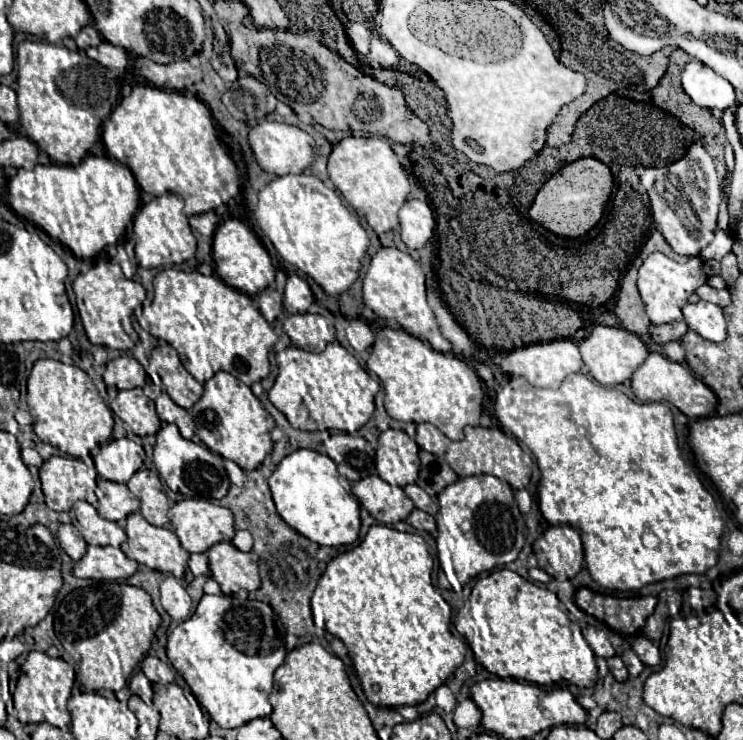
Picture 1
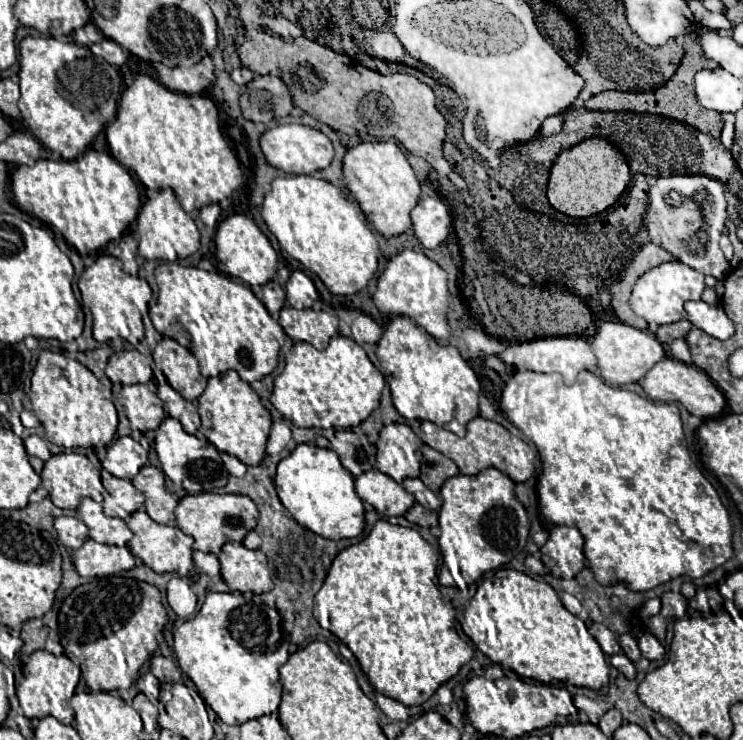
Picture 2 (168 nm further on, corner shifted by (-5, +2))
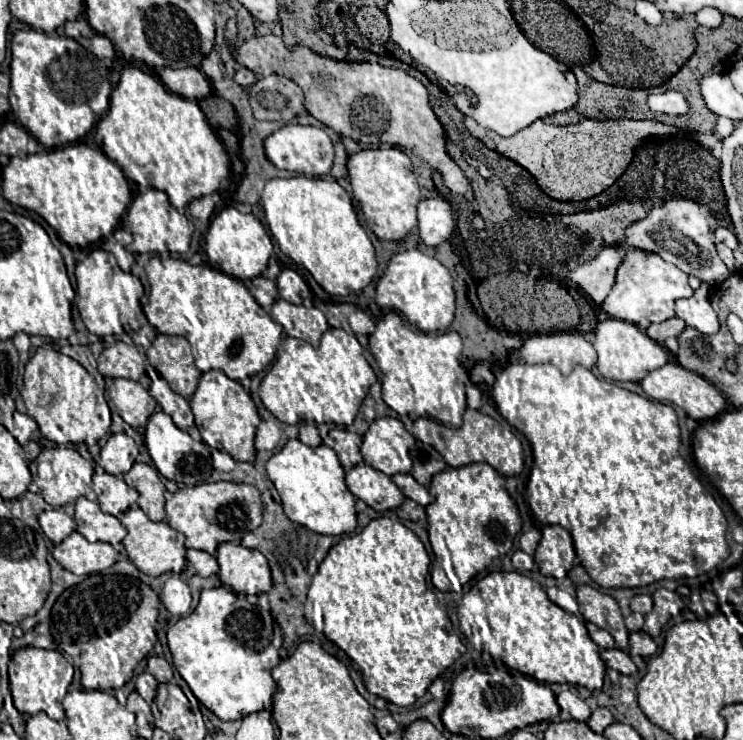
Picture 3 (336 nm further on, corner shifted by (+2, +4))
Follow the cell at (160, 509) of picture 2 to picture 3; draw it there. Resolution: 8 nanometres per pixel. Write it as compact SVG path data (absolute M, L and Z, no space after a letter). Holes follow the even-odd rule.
M135 463L125 475L125 483L139 491L137 505L145 511L151 521L165 519L165 485L159 479L155 467L145 463Z

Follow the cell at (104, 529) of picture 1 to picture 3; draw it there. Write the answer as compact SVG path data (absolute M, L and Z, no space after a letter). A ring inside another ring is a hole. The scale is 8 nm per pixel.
M79 497L75 503L75 523L77 531L91 543L105 541L111 545L119 545L127 535L127 529L119 523L117 517L103 513L97 503Z

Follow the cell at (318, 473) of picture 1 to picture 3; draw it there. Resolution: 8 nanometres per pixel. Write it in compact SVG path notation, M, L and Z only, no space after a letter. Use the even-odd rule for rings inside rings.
M289 439L287 445L267 461L267 475L281 495L283 511L291 521L321 535L343 535L355 531L355 497L345 485L345 471L337 453L327 445L309 447L299 439Z

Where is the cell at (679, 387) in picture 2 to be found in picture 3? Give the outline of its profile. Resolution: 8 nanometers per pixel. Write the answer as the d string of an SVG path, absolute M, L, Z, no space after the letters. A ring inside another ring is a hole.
M667 363L655 371L651 371L647 377L641 379L641 387L643 391L655 399L655 401L661 401L661 403L671 403L671 405L677 405L681 409L685 409L685 413L689 417L693 417L695 421L707 421L707 419L713 419L717 417L723 407L725 407L725 399L723 395L707 381L703 379L701 375L677 365L677 363Z

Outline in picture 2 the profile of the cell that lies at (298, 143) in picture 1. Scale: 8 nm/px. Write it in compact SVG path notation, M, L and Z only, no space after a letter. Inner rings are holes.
M278 125L260 137L260 147L266 161L272 167L282 169L286 173L298 173L298 175L300 173L310 175L314 171L326 169L334 157L334 147L330 139L322 131L306 127L306 125Z

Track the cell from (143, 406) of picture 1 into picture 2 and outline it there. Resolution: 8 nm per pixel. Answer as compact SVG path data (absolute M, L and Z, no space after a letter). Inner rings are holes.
M136 383L136 385L124 385L116 399L122 403L126 417L130 421L130 427L134 431L148 431L156 429L164 415L164 403L156 397L154 391L150 391L146 385Z

